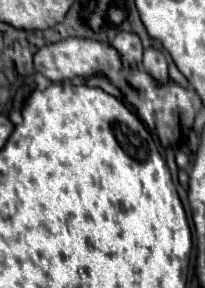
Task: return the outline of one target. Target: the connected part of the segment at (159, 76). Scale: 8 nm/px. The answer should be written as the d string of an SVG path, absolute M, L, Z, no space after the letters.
M147 48L143 56L143 68L149 72L149 76L153 76L153 80L157 80L159 84L167 84L167 62L161 50Z

